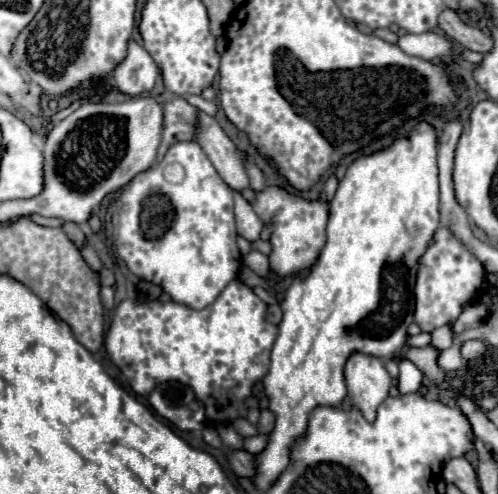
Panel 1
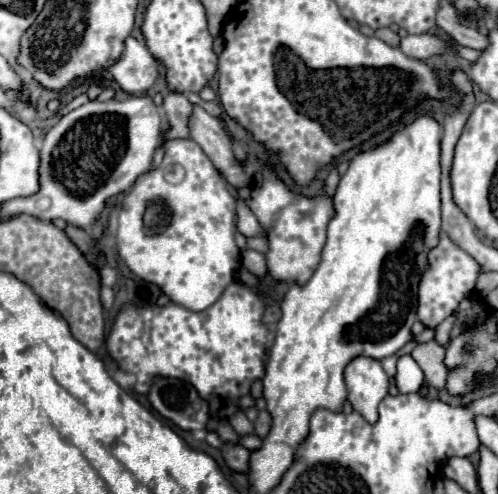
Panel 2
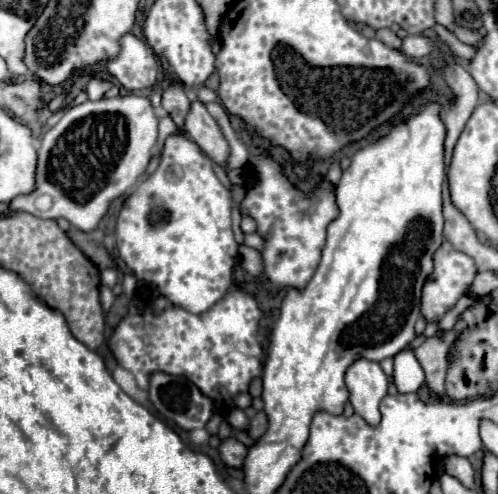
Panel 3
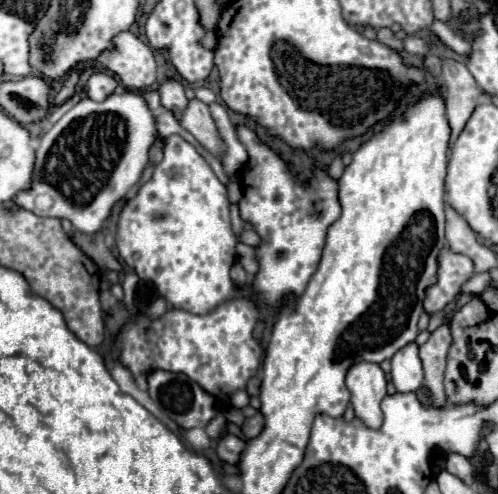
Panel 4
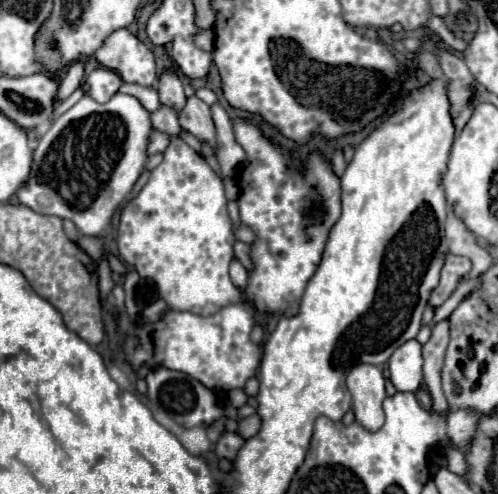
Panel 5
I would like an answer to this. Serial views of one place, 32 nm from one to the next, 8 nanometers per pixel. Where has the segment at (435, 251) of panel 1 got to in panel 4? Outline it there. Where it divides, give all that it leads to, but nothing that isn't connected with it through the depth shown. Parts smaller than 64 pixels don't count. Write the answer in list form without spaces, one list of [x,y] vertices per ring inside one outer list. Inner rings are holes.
[[[444,246],[440,252],[440,268],[438,280],[428,288],[428,296],[424,296],[424,310],[434,316],[446,308],[446,304],[454,302],[460,294],[460,288],[474,276],[474,262],[468,256],[456,254],[450,246]]]

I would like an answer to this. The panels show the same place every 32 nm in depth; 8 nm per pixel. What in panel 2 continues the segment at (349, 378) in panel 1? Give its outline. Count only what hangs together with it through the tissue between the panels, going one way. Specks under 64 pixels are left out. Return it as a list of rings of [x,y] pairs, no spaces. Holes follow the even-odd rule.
[[[356,356],[344,370],[348,386],[348,400],[356,412],[360,412],[370,424],[378,420],[378,404],[388,396],[390,378],[384,372],[380,360],[368,356]]]

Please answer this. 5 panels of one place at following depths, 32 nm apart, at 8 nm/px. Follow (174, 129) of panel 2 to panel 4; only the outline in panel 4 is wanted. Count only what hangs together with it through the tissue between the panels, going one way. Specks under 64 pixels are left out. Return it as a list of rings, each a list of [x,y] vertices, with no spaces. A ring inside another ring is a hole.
[[[164,80],[160,84],[160,98],[162,98],[162,106],[170,110],[176,120],[180,120],[180,116],[184,114],[184,108],[188,106],[184,86],[178,80]]]

